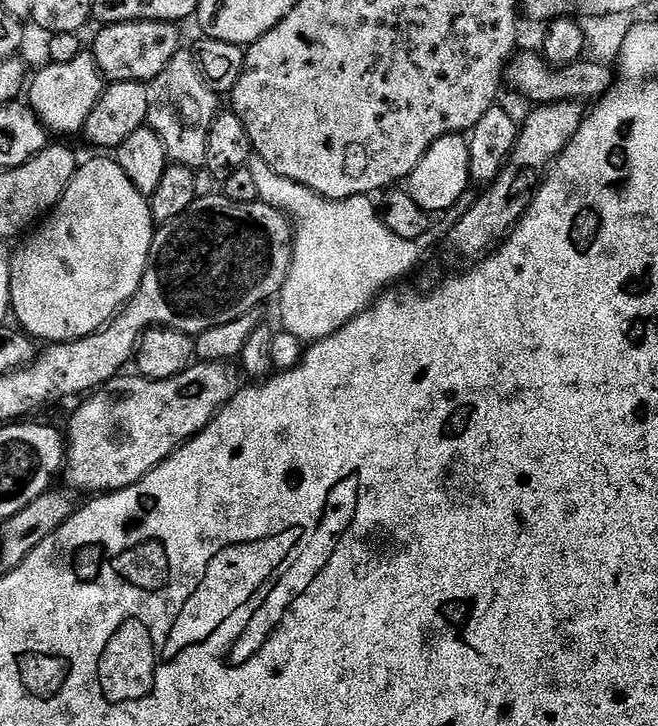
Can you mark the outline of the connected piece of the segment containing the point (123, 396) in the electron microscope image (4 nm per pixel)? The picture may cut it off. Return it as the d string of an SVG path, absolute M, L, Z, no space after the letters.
M200 362L171 381L120 378L111 385L112 392L100 390L89 395L83 401L85 404L73 414L66 431L66 467L62 476L68 479L67 487L77 488L80 492L92 492L88 494L111 494L137 484L143 476L153 472L188 441L203 432L220 409L232 399L238 384L224 376L224 368L225 365L220 362Z

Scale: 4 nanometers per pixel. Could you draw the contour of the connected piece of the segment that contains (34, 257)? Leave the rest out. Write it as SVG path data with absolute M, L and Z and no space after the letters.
M115 159L96 160L85 168L83 165L60 199L59 206L52 209L17 252L11 253L10 312L14 320L16 316L17 322L25 328L21 329L36 342L48 340L44 342L62 344L97 335L139 290L154 252L152 228L151 203L137 190L134 182L126 178Z

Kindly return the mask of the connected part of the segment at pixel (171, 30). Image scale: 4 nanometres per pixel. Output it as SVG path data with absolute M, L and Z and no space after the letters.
M132 22L130 24L113 24L99 29L101 32L96 36L96 48L94 55L96 64L100 68L100 75L105 81L114 84L126 84L150 82L166 70L166 66L174 58L174 54L181 51L180 28L174 24L159 24L158 22Z

